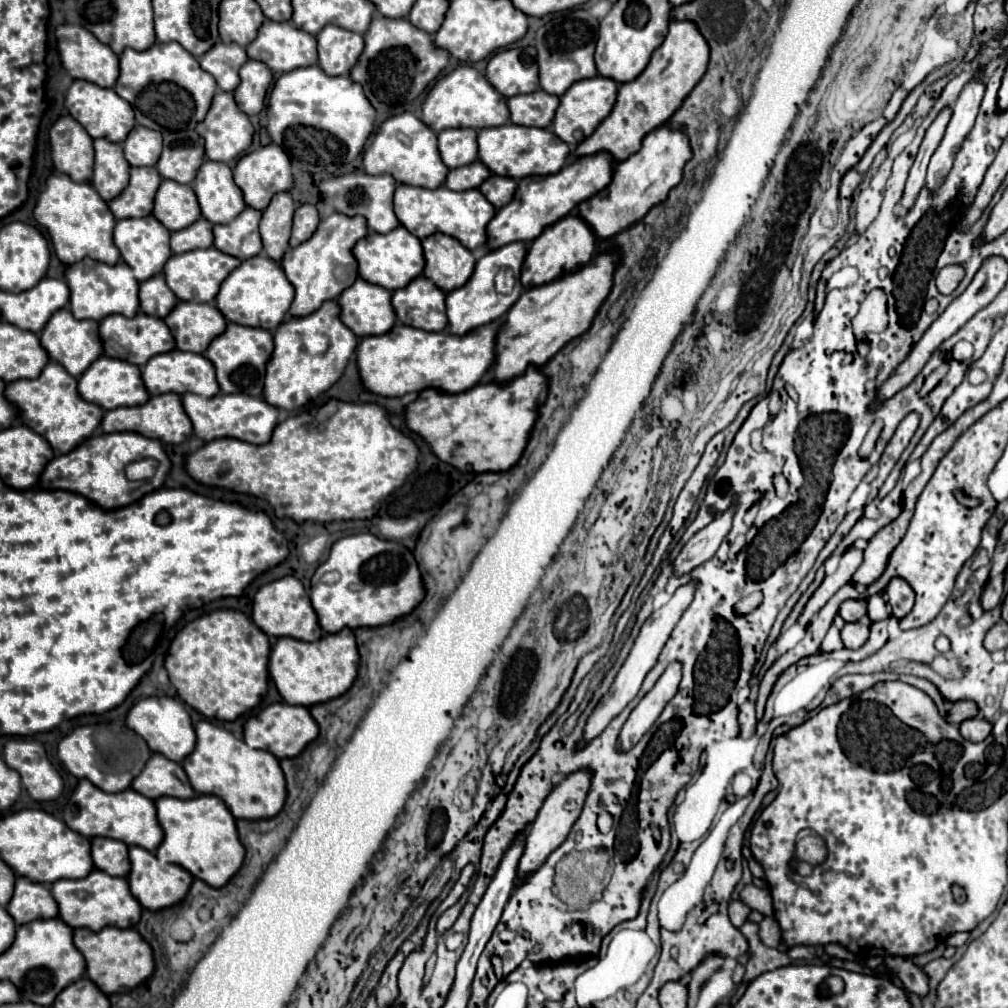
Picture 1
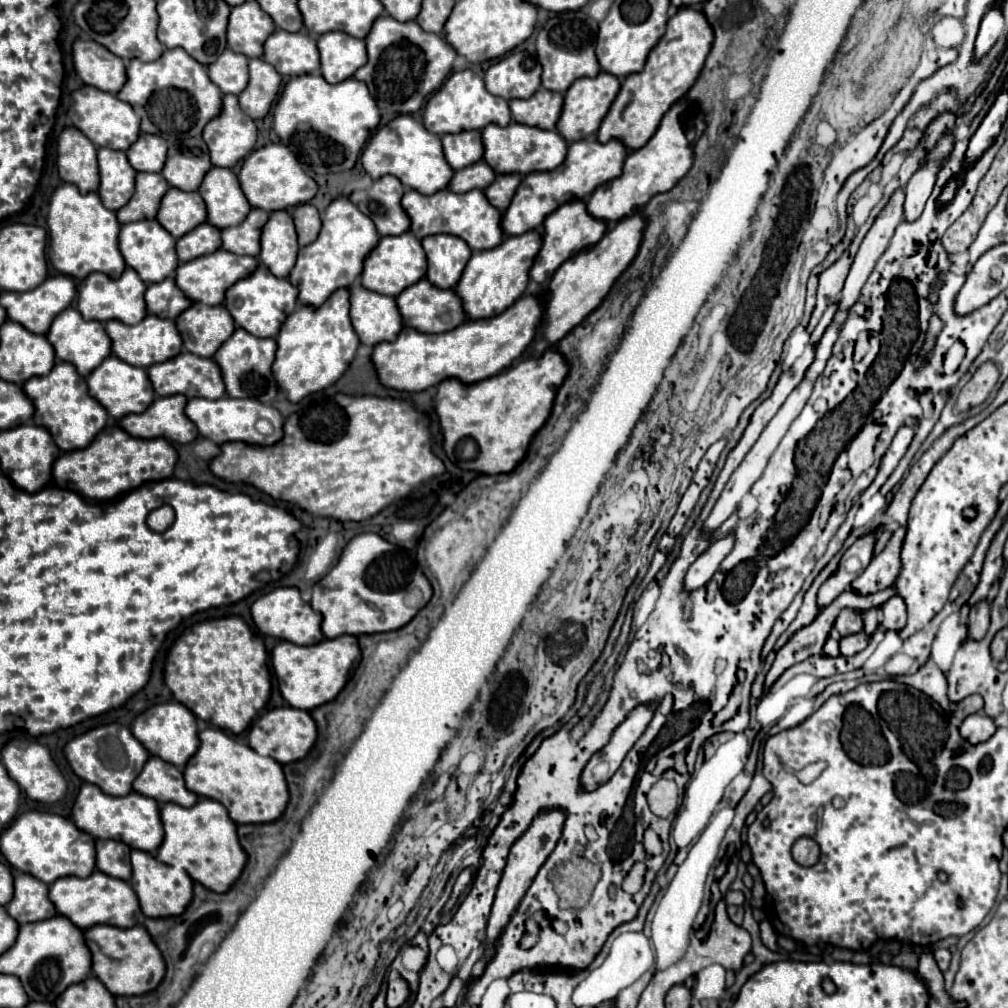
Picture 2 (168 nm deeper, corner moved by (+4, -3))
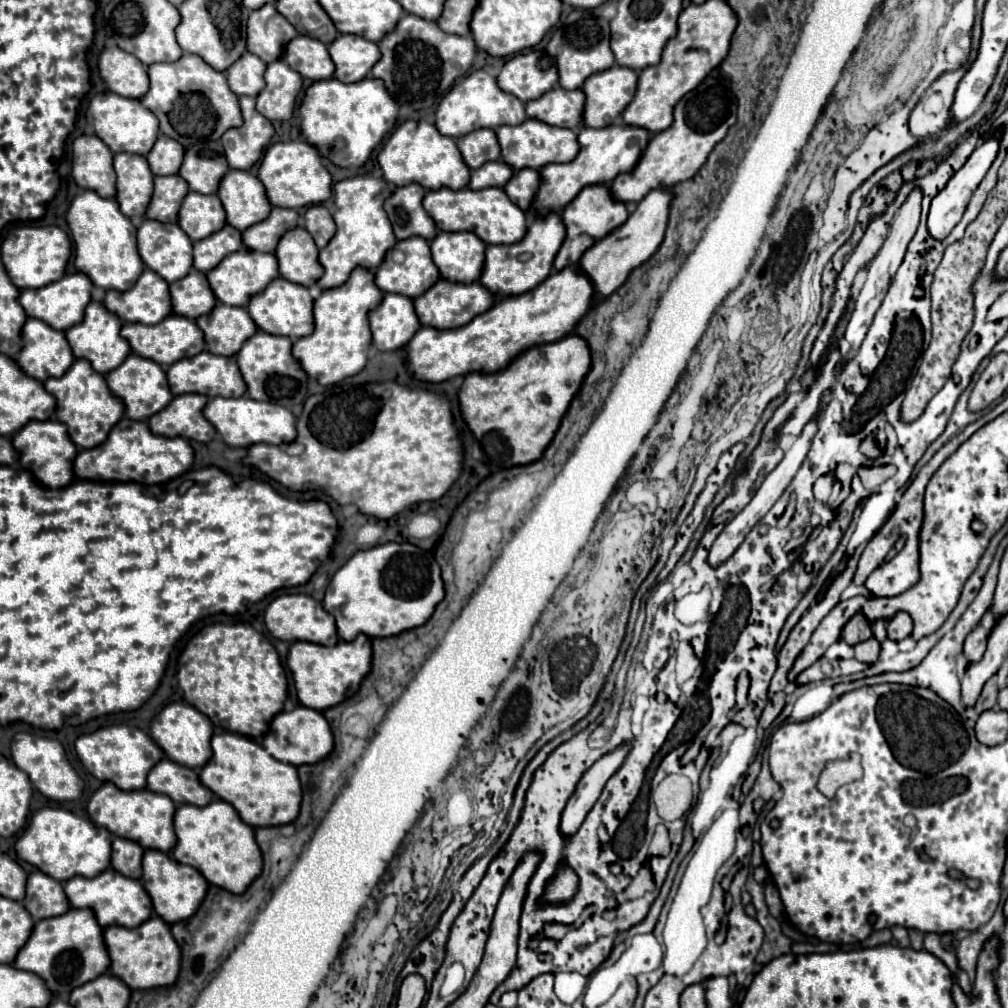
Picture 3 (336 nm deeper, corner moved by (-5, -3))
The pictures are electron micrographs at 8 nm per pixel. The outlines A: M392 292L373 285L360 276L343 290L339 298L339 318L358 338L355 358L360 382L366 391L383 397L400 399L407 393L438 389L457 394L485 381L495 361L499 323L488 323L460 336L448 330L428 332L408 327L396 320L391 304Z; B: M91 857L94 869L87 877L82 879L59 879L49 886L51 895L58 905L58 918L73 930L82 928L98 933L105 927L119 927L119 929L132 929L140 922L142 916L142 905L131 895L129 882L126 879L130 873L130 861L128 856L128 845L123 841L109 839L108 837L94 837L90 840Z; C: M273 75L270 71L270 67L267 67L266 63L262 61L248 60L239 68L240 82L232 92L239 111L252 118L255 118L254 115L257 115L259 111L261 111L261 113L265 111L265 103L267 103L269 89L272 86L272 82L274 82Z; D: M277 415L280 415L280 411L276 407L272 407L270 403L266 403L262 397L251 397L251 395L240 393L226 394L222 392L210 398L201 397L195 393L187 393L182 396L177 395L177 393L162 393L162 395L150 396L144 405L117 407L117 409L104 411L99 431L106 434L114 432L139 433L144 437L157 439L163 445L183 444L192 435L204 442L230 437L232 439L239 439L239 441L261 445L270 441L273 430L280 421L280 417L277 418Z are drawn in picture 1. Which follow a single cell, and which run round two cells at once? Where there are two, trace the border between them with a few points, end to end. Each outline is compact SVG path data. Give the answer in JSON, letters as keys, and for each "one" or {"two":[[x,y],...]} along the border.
{"A":{"two":[[397,321],[381,334],[369,334],[358,338]]},"B":{"two":[[94,868],[104,870],[112,876],[123,876],[125,878]]},"C":"one","D":{"two":[[181,396],[182,409],[192,425],[193,434]]}}

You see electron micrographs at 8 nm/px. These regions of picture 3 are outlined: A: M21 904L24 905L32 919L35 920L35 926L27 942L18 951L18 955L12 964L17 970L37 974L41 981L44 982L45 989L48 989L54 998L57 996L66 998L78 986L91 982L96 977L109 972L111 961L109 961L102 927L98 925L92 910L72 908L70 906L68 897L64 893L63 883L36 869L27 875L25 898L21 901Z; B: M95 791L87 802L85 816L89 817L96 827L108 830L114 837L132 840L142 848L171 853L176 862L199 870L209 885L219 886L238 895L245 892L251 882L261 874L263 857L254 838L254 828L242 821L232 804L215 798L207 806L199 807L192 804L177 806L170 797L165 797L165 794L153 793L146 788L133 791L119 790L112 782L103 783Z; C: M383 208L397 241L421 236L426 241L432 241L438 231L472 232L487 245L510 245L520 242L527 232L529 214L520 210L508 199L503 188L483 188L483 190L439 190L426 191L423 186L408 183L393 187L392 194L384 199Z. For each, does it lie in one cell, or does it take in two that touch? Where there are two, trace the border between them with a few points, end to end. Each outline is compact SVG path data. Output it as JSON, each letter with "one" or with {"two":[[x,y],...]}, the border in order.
{"A":{"two":[[71,907],[59,915],[35,921]]},"B":{"two":[[178,806],[174,811],[172,819],[176,840],[171,852]]},"C":{"two":[[426,191],[421,204],[438,230]]}}

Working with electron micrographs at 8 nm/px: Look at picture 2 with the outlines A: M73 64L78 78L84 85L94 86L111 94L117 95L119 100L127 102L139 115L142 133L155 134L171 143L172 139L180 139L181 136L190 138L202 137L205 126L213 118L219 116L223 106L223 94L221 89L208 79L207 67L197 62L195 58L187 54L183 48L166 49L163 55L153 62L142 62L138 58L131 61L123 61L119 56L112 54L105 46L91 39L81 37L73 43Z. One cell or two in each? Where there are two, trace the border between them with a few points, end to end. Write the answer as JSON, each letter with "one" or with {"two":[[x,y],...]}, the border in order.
{"A":{"two":[[127,62],[125,65],[126,81],[117,94]]}}

